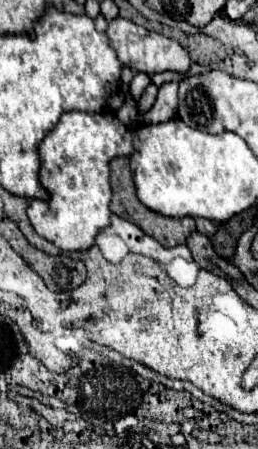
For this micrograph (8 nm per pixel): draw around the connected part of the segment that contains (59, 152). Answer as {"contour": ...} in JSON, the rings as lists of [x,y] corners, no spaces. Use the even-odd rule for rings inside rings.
{"contour":[[[113,111],[63,113],[57,127],[39,147],[41,185],[49,191],[49,201],[31,201],[27,215],[35,231],[61,251],[85,251],[95,243],[101,229],[109,225],[109,163],[119,155],[131,155],[131,133]]]}

